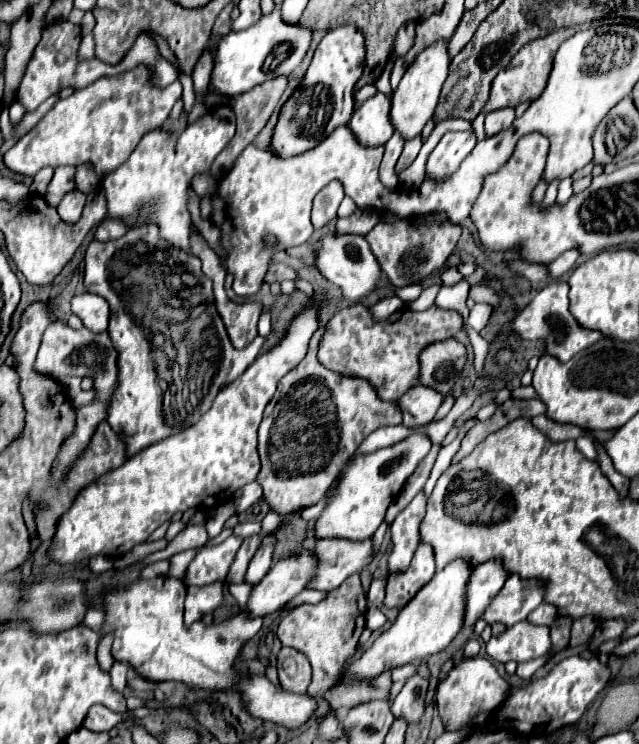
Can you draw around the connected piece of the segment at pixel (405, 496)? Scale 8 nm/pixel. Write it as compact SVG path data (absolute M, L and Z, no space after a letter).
M441 444L432 446L428 455L420 462L415 472L406 481L406 485L404 485L404 489L400 491L400 495L396 497L396 501L388 507L386 519L384 519L388 525L392 525L394 517L396 517L402 509L406 509L408 503L414 499L414 495L423 489L441 448Z

